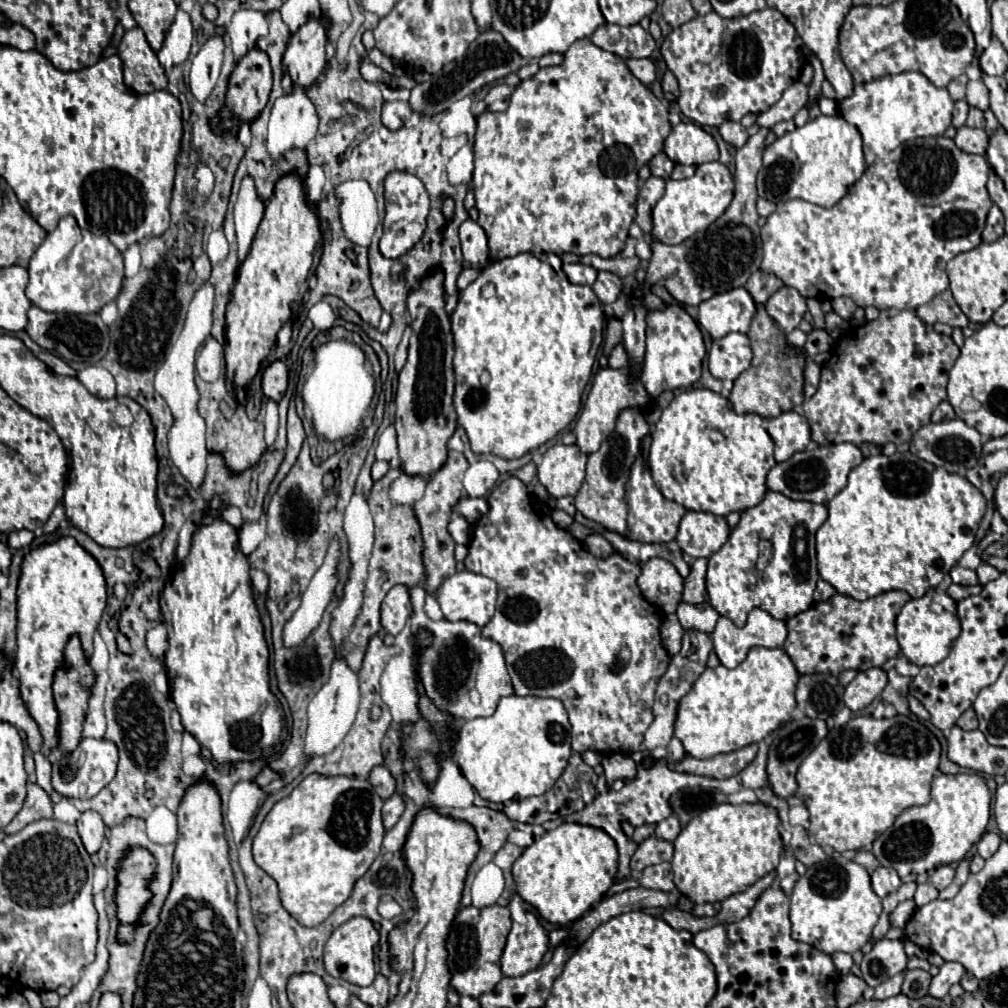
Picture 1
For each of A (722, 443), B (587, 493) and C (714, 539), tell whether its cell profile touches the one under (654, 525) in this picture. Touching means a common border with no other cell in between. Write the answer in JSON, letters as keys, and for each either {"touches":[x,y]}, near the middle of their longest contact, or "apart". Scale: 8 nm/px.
{"A":{"touches":[663,494]},"B":{"touches":[625,496]},"C":{"touches":[678,525]}}

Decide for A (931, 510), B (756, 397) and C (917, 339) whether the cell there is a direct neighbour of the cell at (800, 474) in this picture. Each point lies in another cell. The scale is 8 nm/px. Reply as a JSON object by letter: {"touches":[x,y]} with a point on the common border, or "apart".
{"A":{"touches":[846,480]},"B":"apart","C":{"touches":[840,442]}}

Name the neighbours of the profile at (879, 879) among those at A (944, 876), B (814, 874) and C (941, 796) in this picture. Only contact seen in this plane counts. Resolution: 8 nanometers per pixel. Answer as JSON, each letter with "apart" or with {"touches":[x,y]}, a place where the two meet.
{"A":"apart","B":{"touches":[872,888]},"C":{"touches":[893,868]}}

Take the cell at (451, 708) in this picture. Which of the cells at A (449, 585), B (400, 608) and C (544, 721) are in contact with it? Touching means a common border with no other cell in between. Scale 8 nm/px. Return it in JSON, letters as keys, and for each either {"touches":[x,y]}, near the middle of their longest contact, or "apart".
{"A":{"touches":[464,620]},"B":{"touches":[411,604]},"C":{"touches":[495,709]}}

